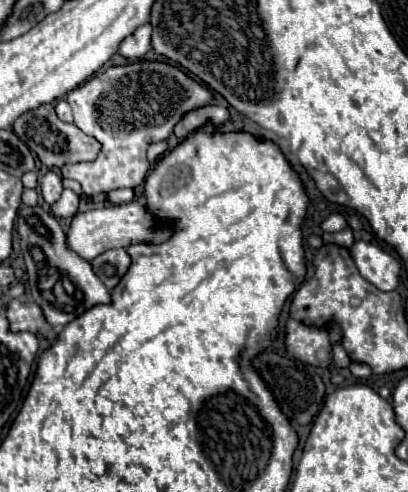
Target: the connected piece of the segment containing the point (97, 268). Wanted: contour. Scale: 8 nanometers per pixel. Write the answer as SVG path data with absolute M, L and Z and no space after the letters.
M110 249L90 261L94 273L104 281L108 289L114 289L130 267L130 255L126 249Z

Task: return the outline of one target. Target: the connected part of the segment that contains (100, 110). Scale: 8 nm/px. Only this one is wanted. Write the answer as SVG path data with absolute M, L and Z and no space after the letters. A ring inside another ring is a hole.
M136 61L128 65L112 65L100 75L90 77L66 95L74 113L74 125L86 135L102 143L102 153L92 163L76 163L62 167L62 175L76 179L86 195L112 191L122 187L138 187L144 183L150 163L146 149L150 141L168 139L174 125L190 111L216 103L214 93L192 79L182 69L162 61ZM138 101L138 111L136 111Z

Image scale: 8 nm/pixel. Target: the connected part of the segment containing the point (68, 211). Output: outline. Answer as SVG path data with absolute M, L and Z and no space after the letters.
M64 189L62 197L50 205L50 213L58 219L66 219L66 217L74 217L78 213L78 195L72 189Z

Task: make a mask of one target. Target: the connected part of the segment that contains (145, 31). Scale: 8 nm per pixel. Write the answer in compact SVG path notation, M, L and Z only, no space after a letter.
M150 23L138 27L134 31L134 35L128 35L122 45L120 45L120 55L124 55L126 59L144 59L144 55L152 49L150 45L150 35L152 35L152 29L150 29Z

